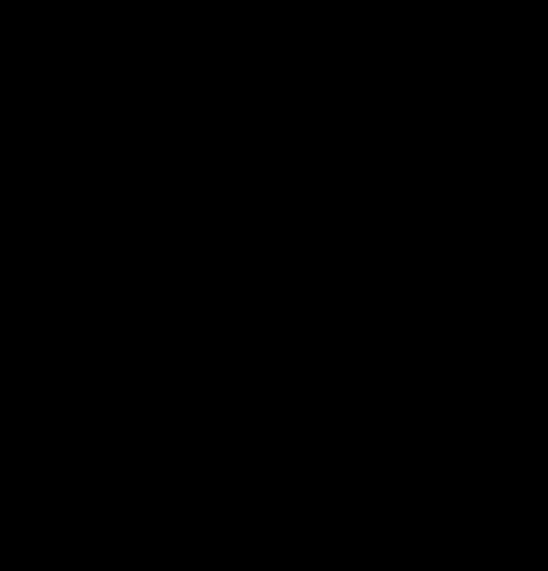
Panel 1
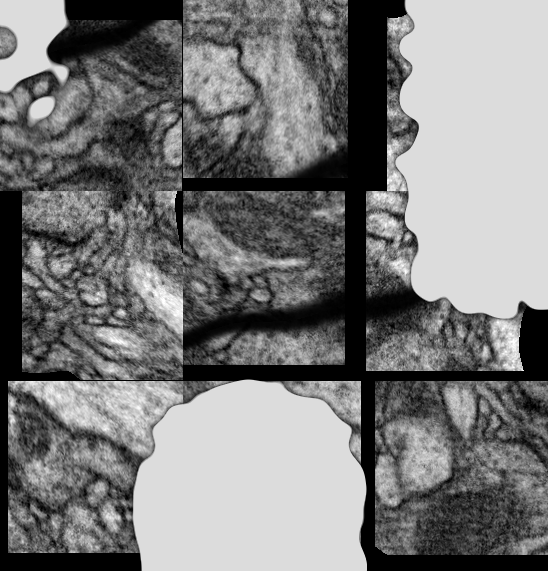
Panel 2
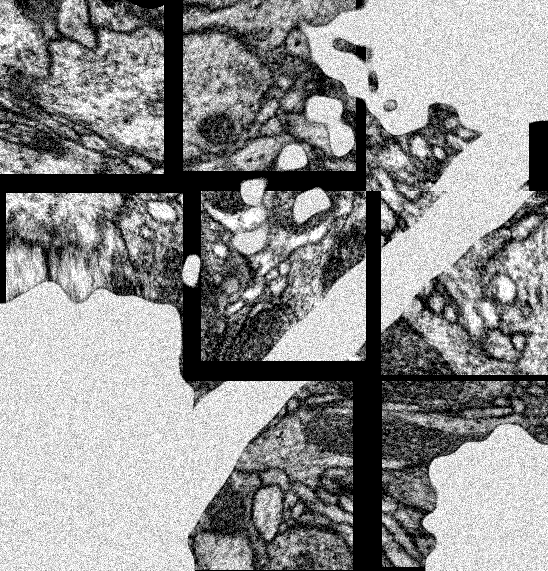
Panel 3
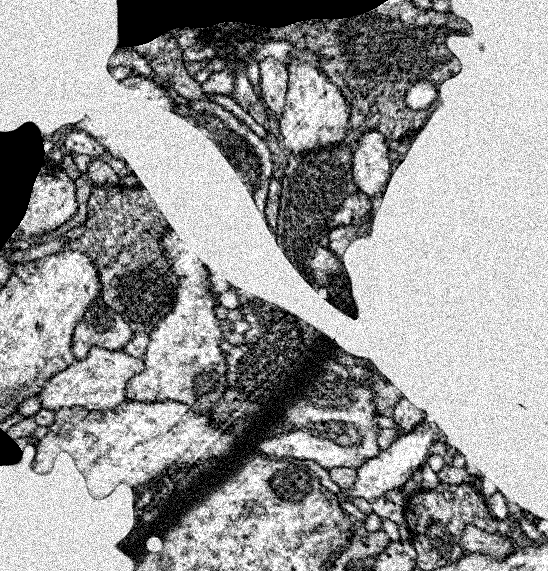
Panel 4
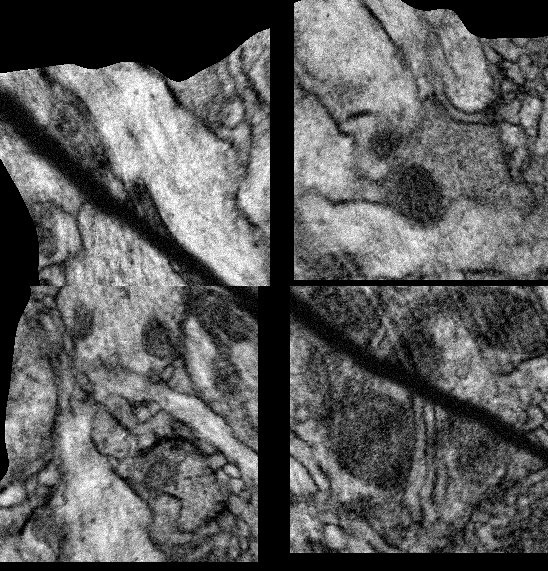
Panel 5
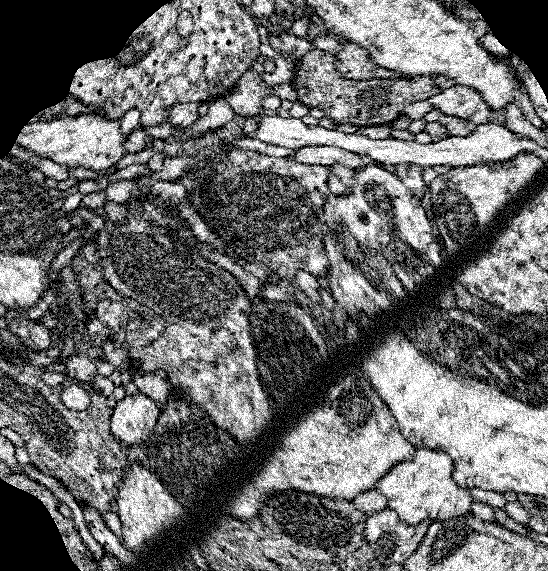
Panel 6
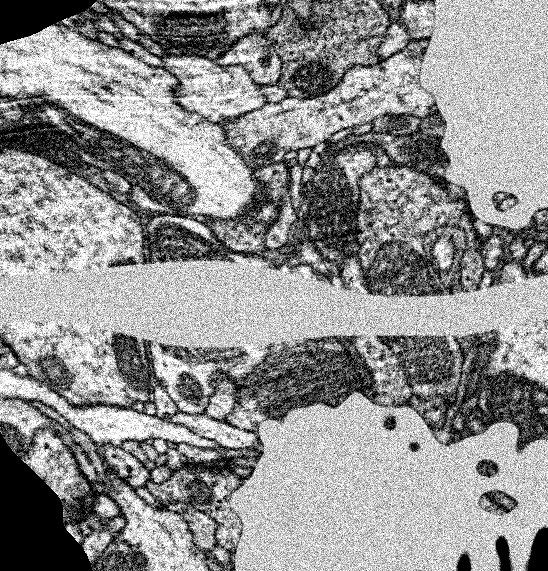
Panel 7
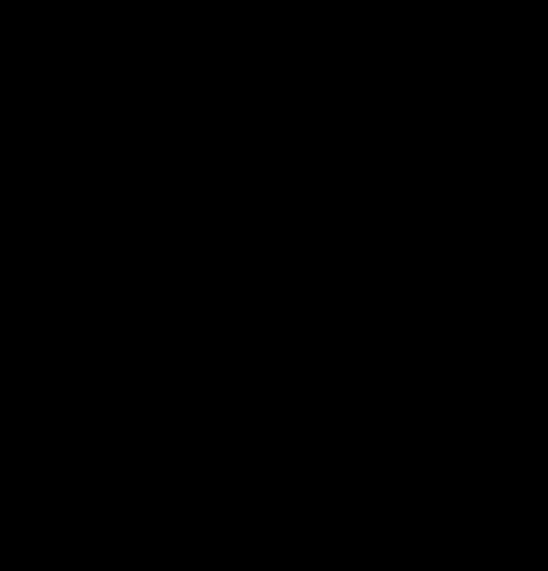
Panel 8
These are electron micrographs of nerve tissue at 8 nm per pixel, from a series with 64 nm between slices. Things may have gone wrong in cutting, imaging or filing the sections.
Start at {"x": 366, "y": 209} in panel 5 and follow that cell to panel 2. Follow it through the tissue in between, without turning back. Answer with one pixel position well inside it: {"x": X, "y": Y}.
{"x": 290, "y": 64}

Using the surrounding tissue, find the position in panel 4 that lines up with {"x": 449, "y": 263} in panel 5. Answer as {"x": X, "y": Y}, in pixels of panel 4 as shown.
{"x": 211, "y": 278}

